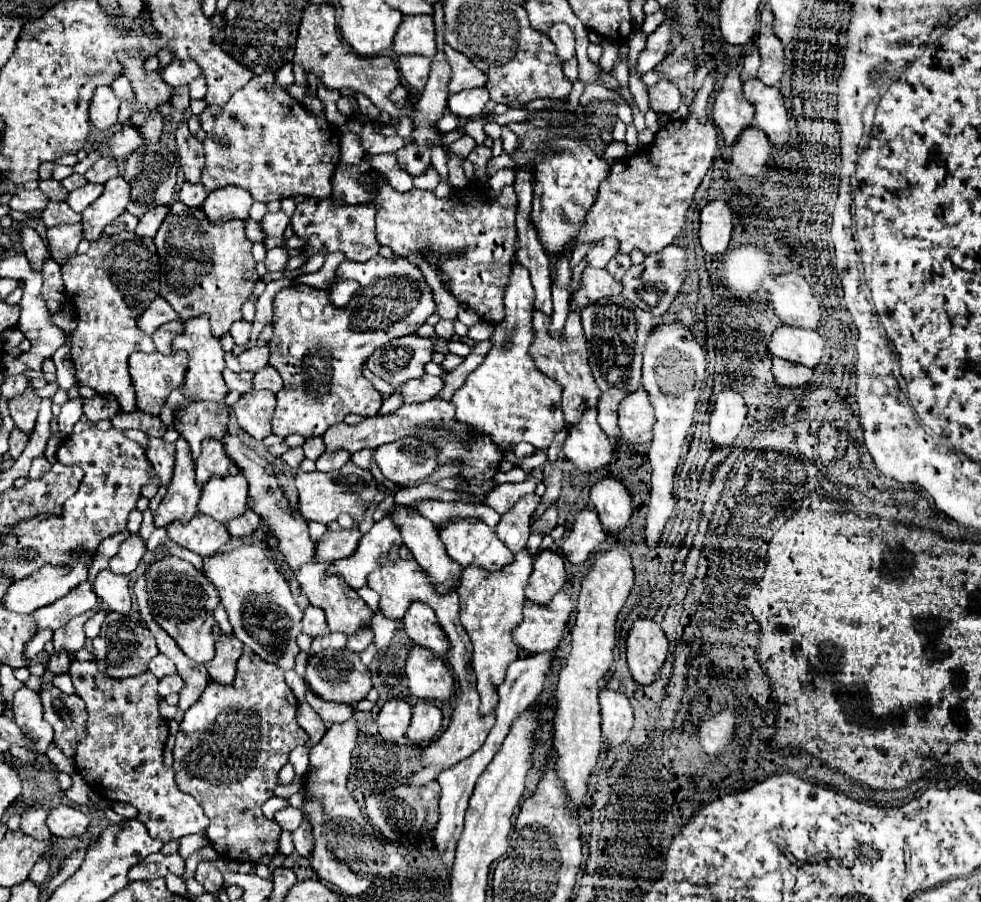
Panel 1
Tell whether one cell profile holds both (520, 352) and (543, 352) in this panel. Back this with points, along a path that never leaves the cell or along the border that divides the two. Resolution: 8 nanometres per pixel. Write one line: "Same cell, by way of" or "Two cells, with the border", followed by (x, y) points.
Two cells, with the border (535, 310), (533, 314), (535, 339), (530, 351), (534, 356), (538, 369), (544, 375), (554, 378), (555, 382), (562, 386), (561, 404)

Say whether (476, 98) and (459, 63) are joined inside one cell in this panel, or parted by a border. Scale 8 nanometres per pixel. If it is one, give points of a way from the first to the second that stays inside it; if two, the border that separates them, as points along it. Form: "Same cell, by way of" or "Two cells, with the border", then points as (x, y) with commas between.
Two cells, with the border (449, 94), (459, 93), (465, 90), (475, 89), (476, 87), (485, 86)

